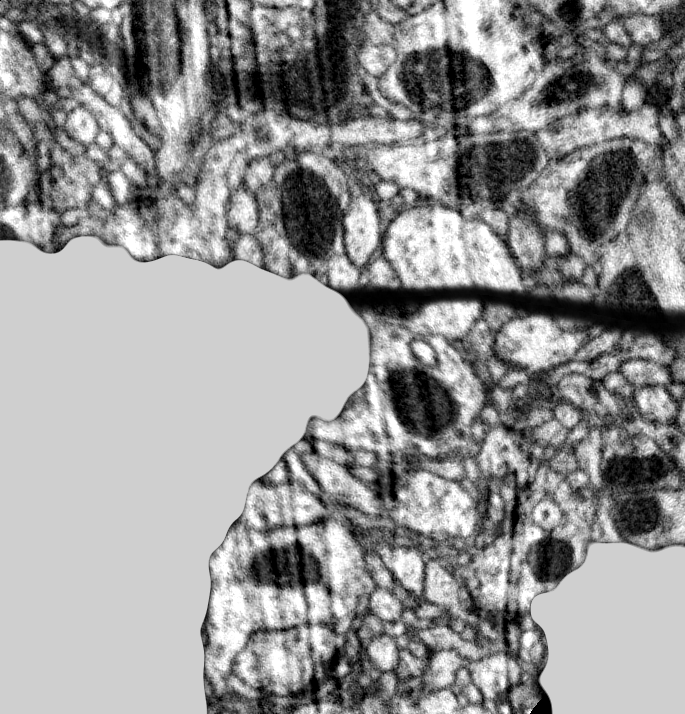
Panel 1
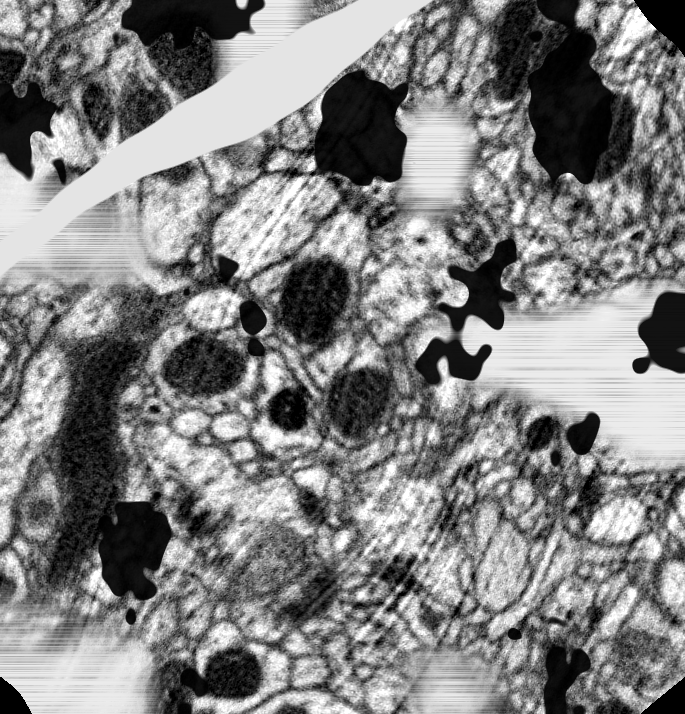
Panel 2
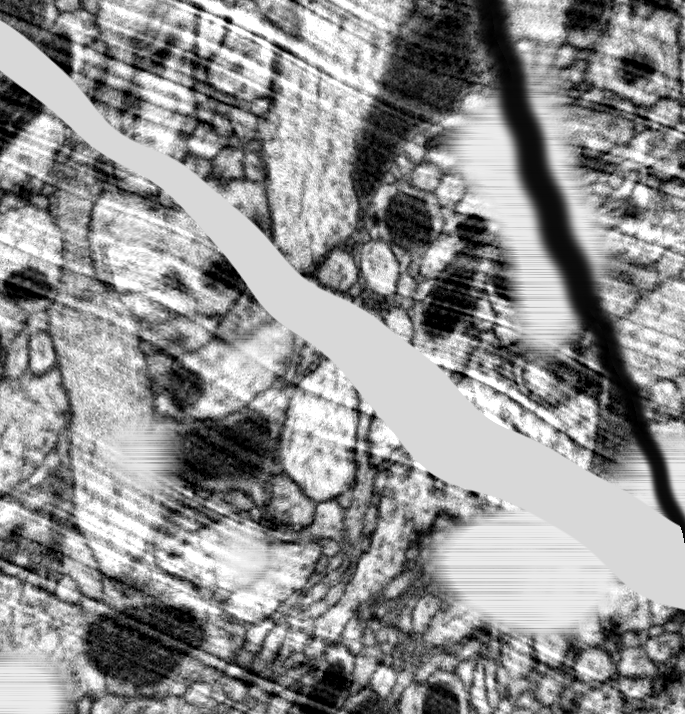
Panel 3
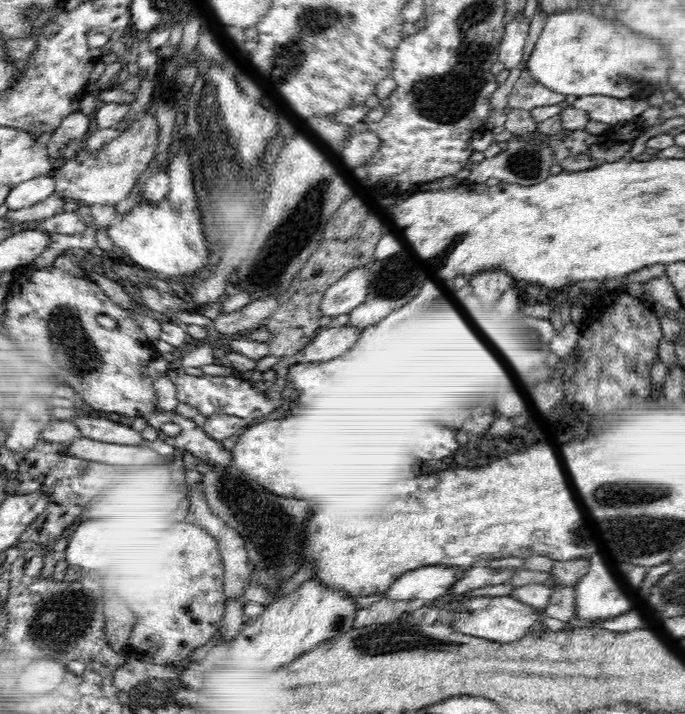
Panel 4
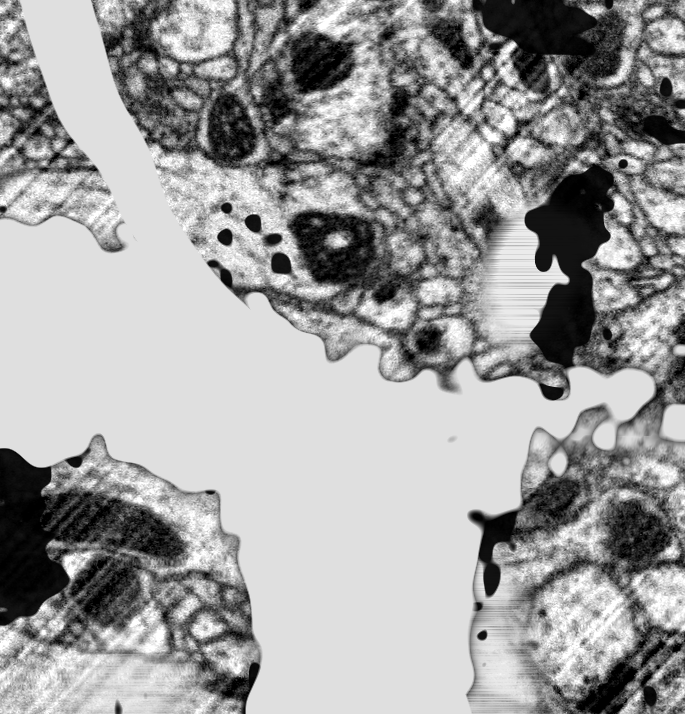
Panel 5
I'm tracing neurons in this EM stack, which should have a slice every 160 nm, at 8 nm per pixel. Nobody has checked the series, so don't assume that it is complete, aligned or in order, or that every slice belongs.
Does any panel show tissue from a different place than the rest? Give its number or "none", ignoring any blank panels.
none

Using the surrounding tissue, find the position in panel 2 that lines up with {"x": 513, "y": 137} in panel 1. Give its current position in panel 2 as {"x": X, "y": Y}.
{"x": 122, "y": 132}

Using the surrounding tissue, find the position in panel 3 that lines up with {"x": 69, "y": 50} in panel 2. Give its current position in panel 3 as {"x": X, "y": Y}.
{"x": 90, "y": 343}

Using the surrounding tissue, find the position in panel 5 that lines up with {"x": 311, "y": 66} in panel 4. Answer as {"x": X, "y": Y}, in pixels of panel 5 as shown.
{"x": 452, "y": 54}

